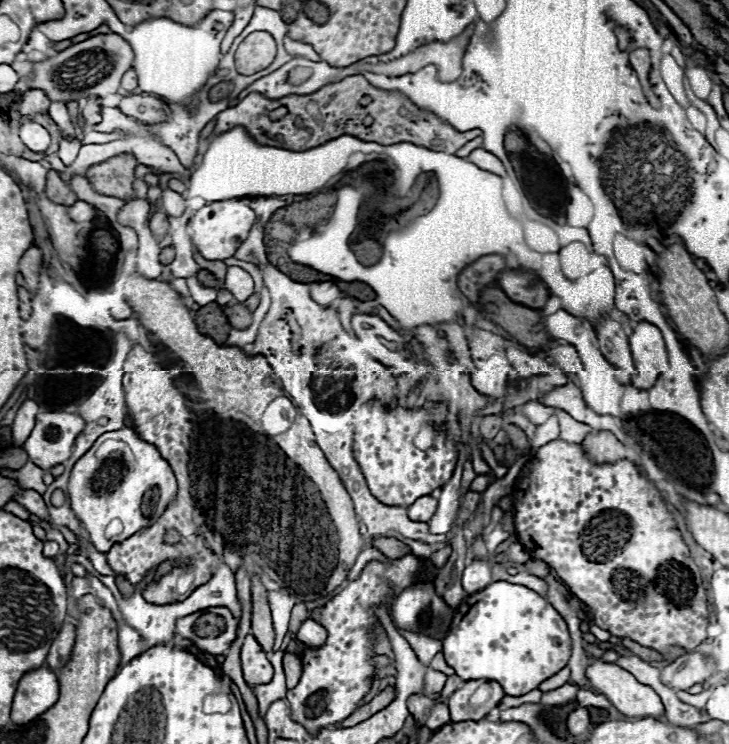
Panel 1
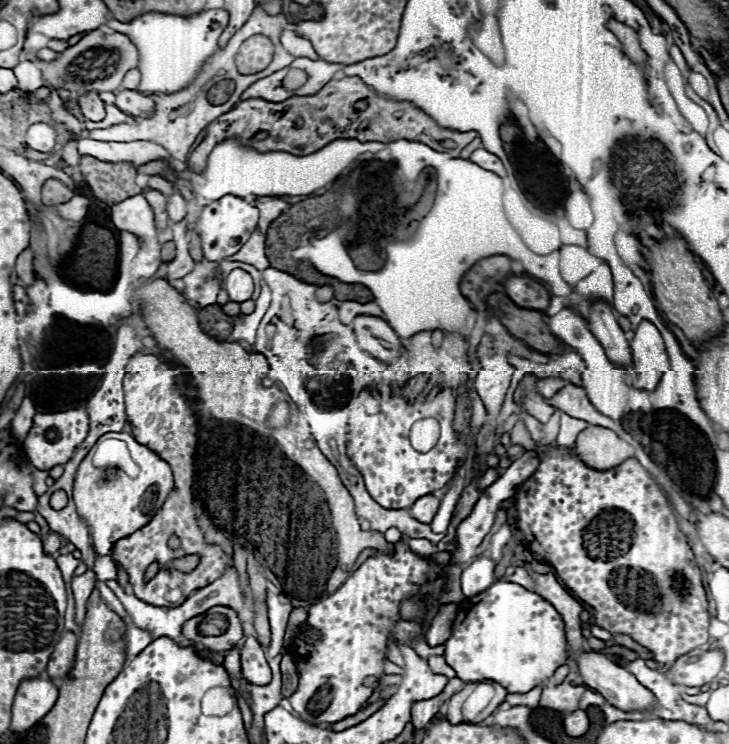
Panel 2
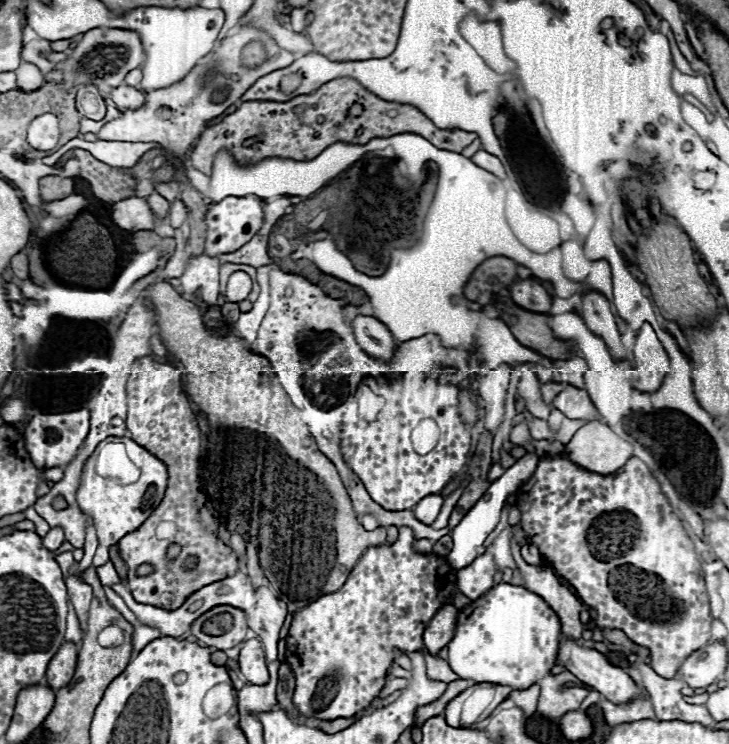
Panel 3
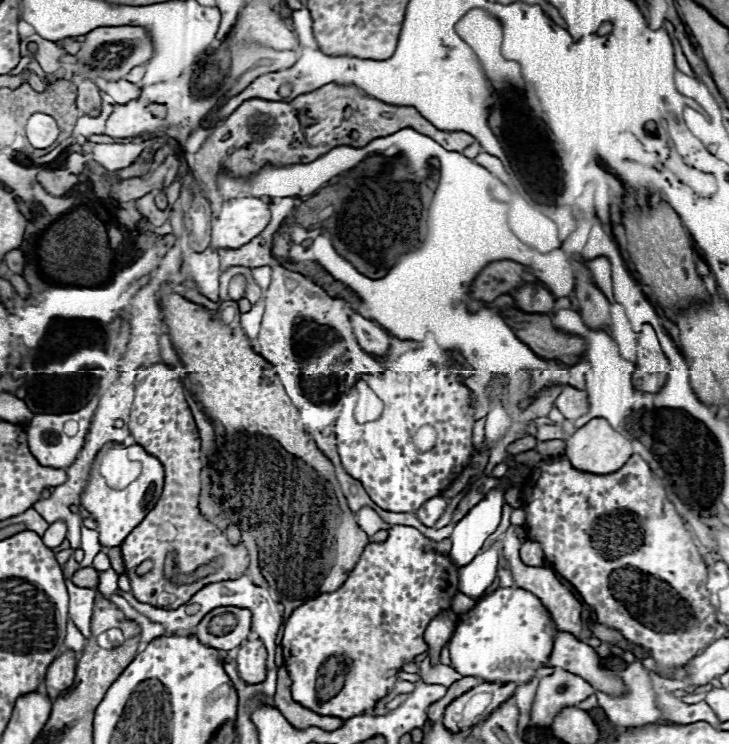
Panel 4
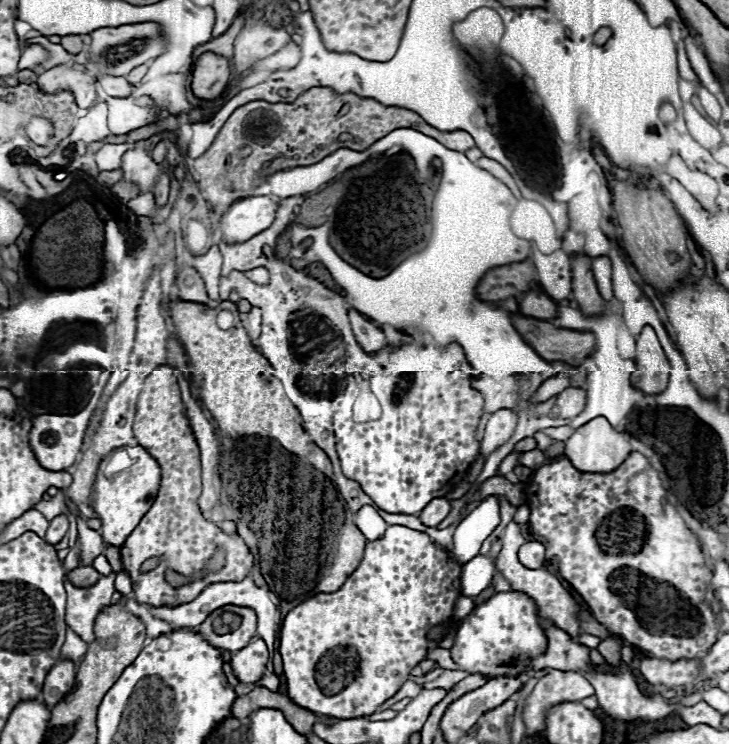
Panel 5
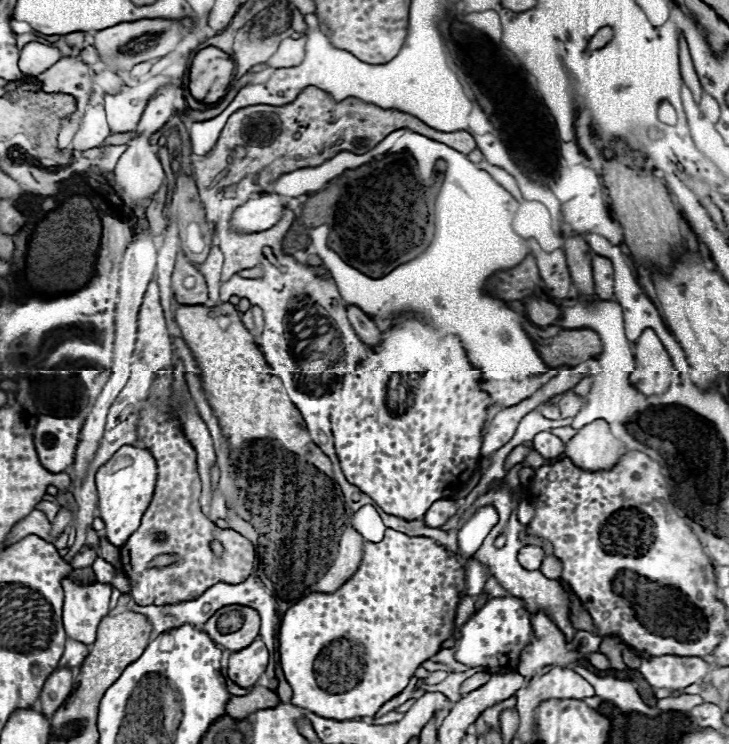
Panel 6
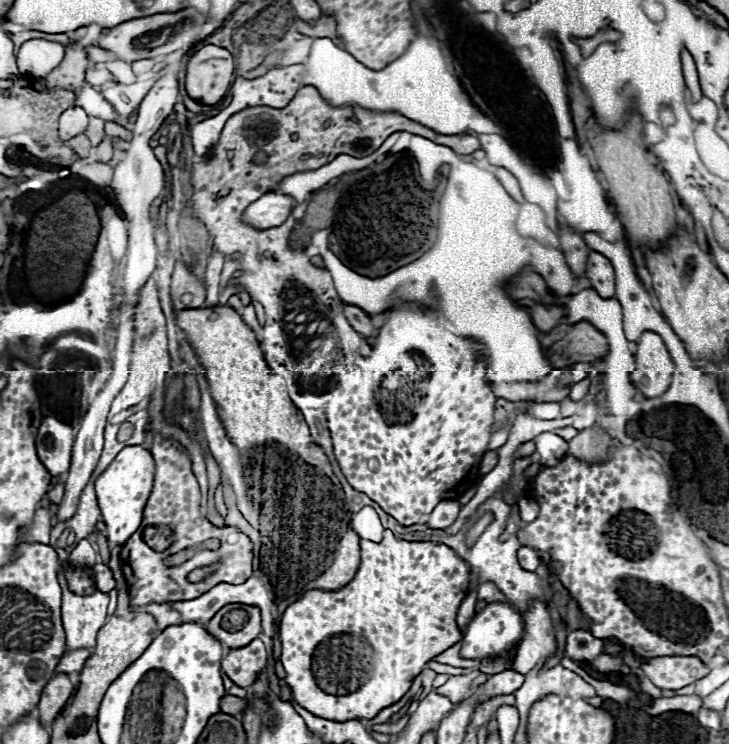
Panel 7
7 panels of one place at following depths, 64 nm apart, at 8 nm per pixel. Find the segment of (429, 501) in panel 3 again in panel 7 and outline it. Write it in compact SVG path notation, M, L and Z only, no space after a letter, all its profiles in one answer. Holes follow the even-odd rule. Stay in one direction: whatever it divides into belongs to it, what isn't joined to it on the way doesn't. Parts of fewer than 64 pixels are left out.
M440 502L434 512L430 514L428 526L434 530L446 530L448 526L454 524L454 520L458 518L460 512L460 504L458 502Z

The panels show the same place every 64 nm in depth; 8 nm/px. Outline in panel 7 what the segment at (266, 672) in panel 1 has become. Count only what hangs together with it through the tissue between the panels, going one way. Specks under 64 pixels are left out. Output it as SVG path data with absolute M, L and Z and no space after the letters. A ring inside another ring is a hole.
M260 638L250 642L244 648L234 648L228 652L228 656L222 662L224 674L236 684L236 686L250 686L256 680L256 674L262 672L266 666L268 654Z

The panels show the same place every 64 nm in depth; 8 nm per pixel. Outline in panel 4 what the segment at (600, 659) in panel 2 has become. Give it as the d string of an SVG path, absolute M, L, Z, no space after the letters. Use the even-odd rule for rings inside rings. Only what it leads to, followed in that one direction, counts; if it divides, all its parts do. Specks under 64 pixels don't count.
M556 632L552 654L548 656L544 666L562 668L566 672L578 674L586 678L586 682L590 682L596 690L602 690L606 694L622 694L624 690L624 684L620 678L616 678L616 672L604 670L600 666L596 650L576 640L568 632Z

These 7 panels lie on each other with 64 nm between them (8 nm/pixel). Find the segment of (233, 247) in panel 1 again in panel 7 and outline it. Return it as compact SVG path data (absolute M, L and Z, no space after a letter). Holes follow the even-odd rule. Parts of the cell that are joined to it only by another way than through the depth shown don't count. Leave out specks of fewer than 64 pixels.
M268 192L246 208L246 214L242 214L242 220L260 230L274 228L274 226L280 226L286 222L286 218L290 216L290 212L296 204L298 202L288 194Z

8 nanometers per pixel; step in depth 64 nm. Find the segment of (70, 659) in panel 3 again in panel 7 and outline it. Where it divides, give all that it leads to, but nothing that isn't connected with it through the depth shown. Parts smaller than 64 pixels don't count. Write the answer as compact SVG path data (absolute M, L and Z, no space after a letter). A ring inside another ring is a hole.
M58 674L46 684L38 704L38 720L44 728L52 726L54 718L60 714L60 710L64 708L72 692L74 692L74 686L66 674Z

